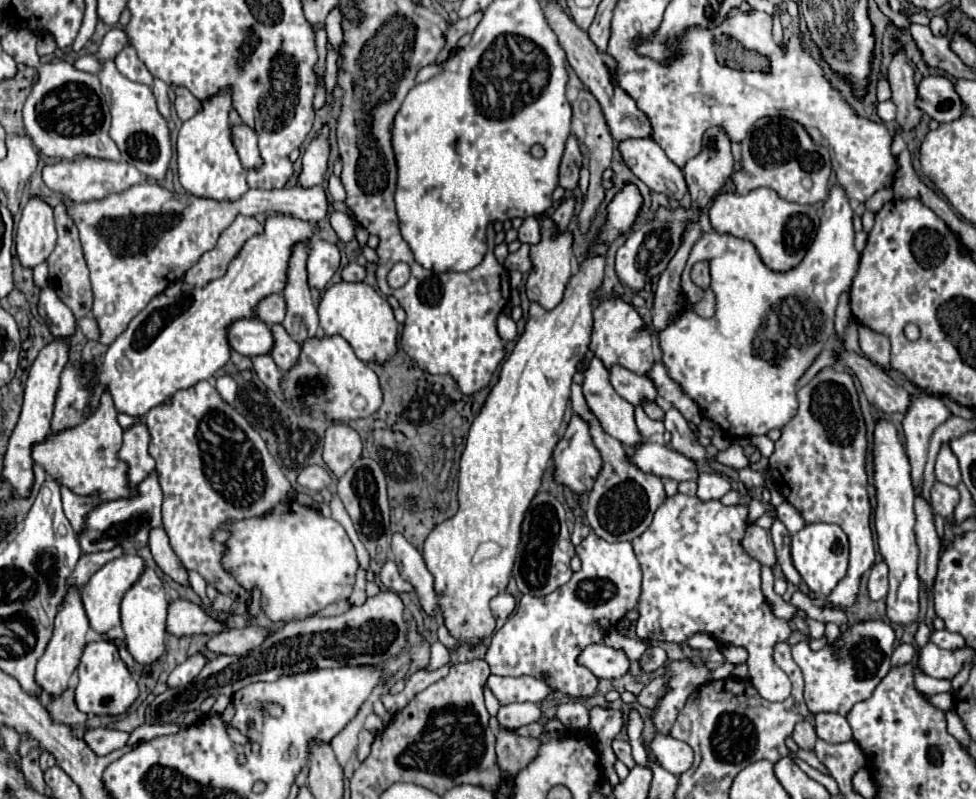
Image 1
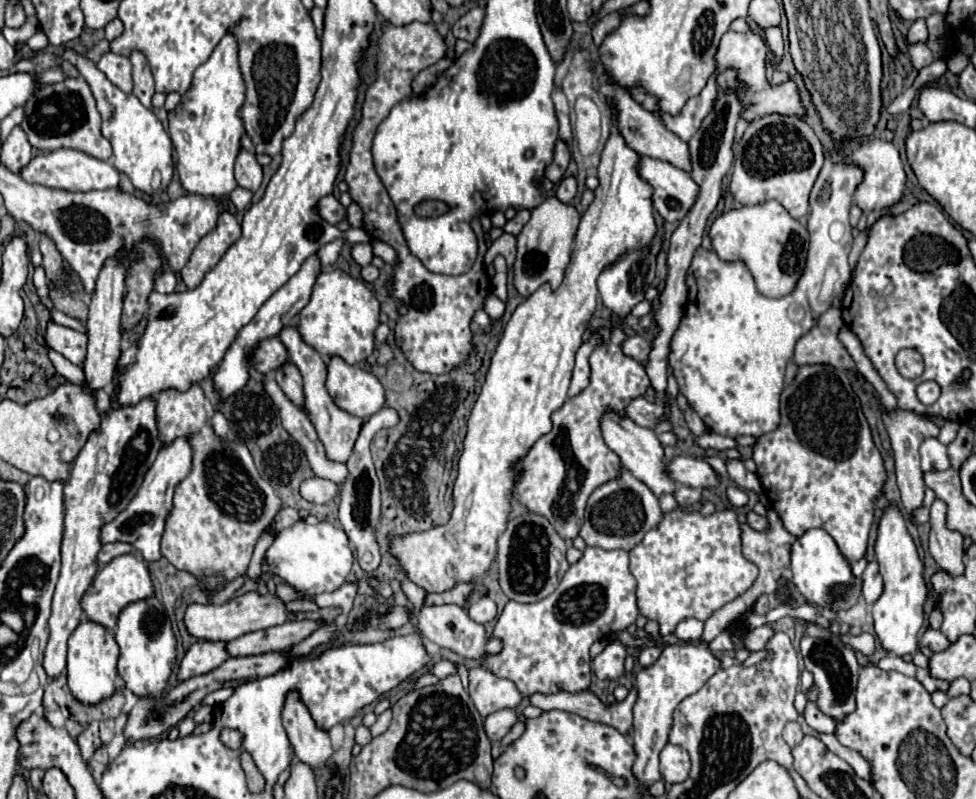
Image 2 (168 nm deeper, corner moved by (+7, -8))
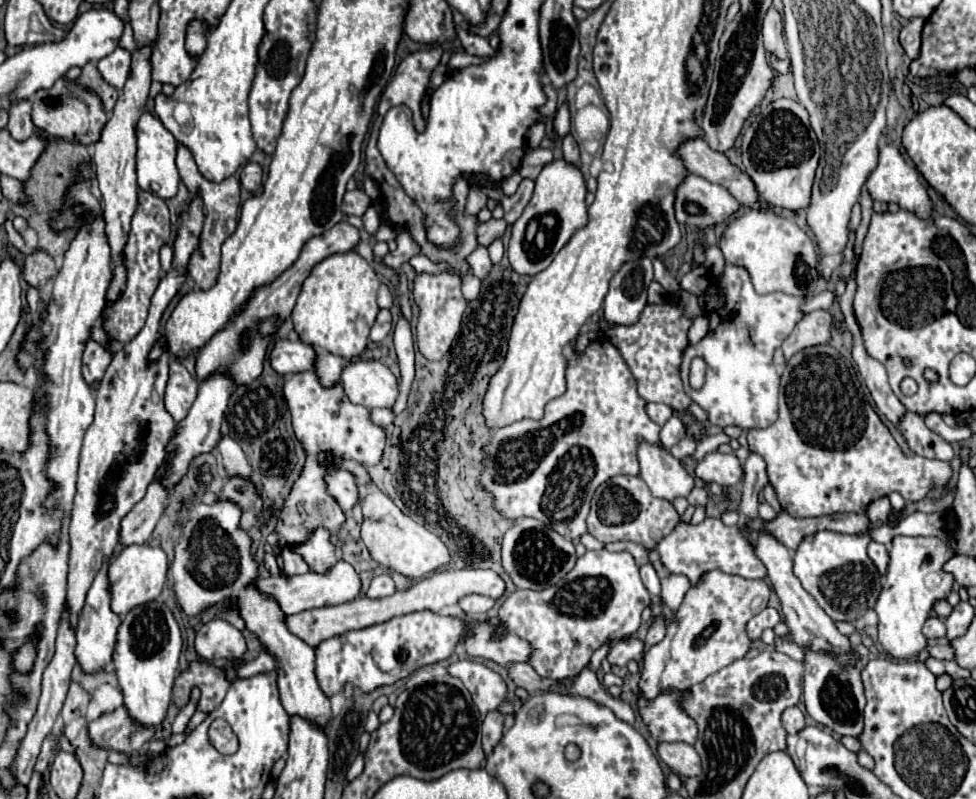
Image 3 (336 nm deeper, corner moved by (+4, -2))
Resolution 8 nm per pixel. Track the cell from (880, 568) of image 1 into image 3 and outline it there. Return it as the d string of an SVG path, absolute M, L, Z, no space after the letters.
M871 541L869 547L867 547L867 551L869 551L869 557L873 559L873 563L879 567L879 573L885 575L885 571L887 571L887 563L889 563L889 551L887 551L887 547L881 545L881 543Z

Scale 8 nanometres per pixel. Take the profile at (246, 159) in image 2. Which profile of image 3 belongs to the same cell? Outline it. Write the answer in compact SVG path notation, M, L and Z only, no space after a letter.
M247 163L241 171L241 187L249 193L259 193L263 189L263 171L257 163Z

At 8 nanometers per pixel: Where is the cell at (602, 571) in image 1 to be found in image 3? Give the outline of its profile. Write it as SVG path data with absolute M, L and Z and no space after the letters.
M607 549L587 551L583 557L577 559L577 565L553 587L543 591L513 591L499 609L499 621L519 637L527 639L533 647L533 655L529 665L541 677L547 679L563 679L563 677L577 677L581 669L589 663L589 657L595 649L605 643L613 643L617 639L633 635L641 625L641 611L651 603L649 591L641 583L639 567L631 553L611 553Z

